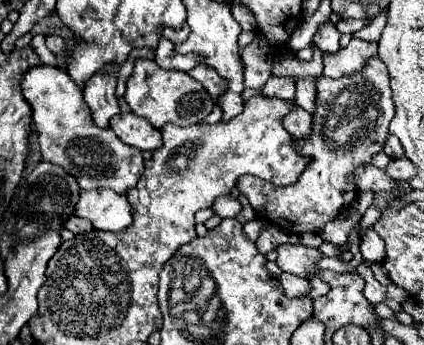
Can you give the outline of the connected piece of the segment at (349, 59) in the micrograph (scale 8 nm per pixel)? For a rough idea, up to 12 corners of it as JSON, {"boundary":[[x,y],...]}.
{"boundary":[[352,39],[338,55],[322,55],[324,75],[362,69],[378,53],[376,41]]}

